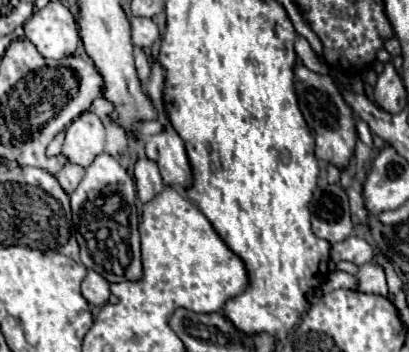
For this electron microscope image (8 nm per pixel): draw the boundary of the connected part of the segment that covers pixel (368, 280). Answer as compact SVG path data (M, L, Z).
M366 263L358 269L356 273L356 287L362 293L378 293L378 295L388 295L386 287L386 277L384 271L372 263Z

